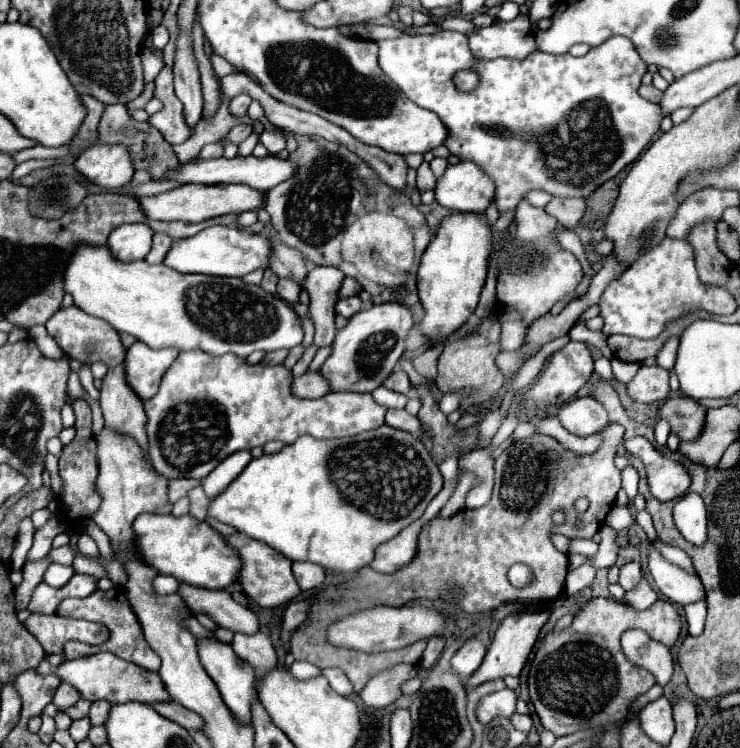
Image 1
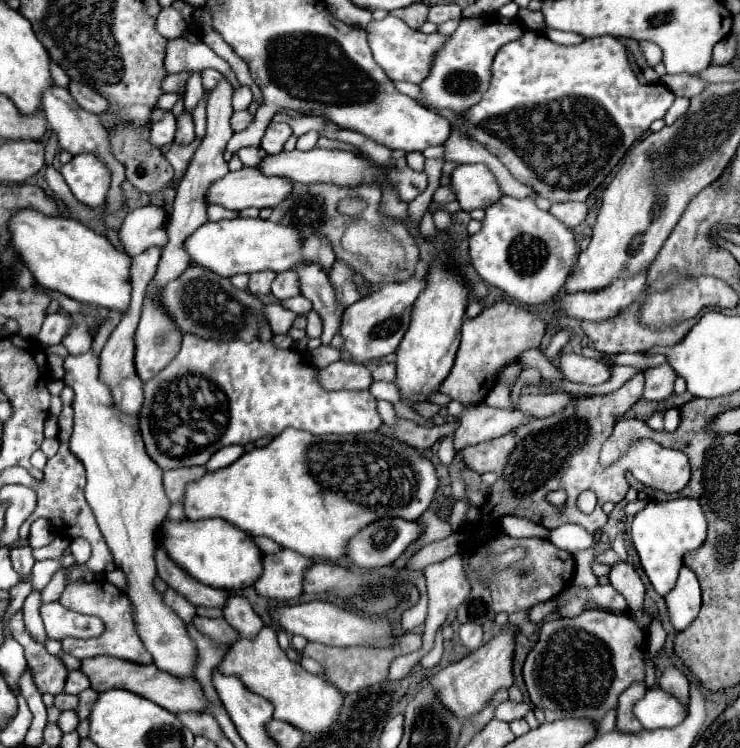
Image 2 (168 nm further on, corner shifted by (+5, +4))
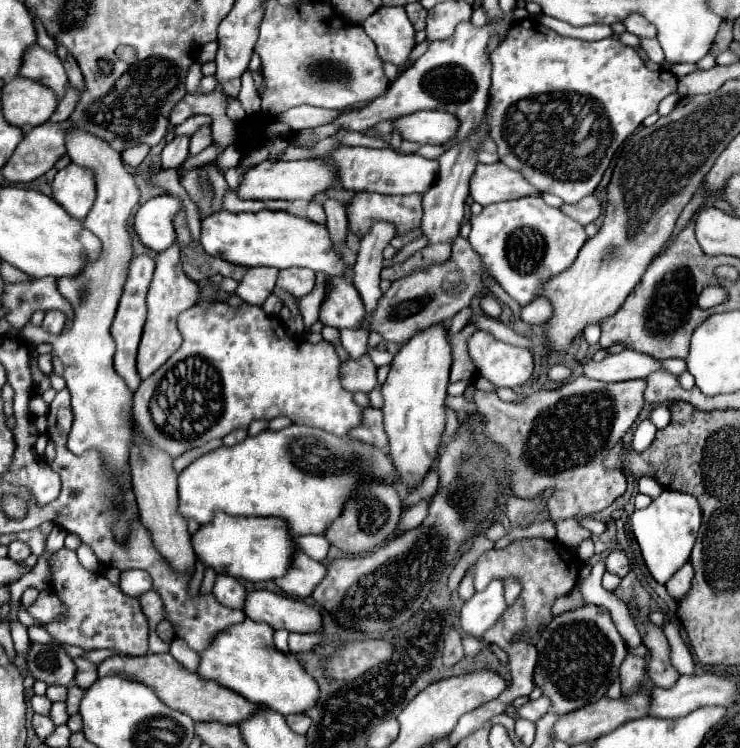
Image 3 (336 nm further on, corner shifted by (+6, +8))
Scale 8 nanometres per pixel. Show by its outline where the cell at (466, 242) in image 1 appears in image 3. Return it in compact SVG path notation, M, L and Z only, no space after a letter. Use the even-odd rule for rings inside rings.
M440 322L416 332L400 348L390 366L388 380L382 386L384 424L390 438L388 452L394 456L394 466L398 468L398 474L402 476L402 484L406 488L414 488L422 482L438 454L446 422L444 398L450 364L452 364L450 336L446 324Z

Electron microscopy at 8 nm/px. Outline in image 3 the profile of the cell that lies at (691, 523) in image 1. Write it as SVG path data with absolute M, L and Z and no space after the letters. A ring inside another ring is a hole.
M664 490L650 506L634 510L630 518L632 532L640 544L642 558L658 584L666 584L690 558L696 534L702 524L702 510L694 496L678 494L674 490Z

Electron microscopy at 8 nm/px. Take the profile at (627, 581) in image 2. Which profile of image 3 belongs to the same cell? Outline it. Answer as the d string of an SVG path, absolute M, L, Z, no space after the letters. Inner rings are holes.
M620 550L618 552L610 552L610 556L606 558L606 570L616 574L616 576L620 576L620 578L624 578L630 572L630 562L628 562L626 554L620 552Z

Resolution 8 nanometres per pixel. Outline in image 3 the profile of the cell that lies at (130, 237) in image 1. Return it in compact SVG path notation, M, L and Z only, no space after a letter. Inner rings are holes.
M162 194L144 202L134 216L134 232L138 240L154 250L162 252L176 240L172 216L180 210L180 202L174 196Z

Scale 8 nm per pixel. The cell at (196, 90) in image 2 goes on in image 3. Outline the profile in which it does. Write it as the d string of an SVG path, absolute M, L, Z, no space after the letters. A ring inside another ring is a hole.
M190 116L186 122L182 122L180 126L176 126L176 136L180 136L180 134L192 136L192 134L194 134L194 130L196 130L198 126L206 124L206 122L210 122L210 118L208 118L208 116Z

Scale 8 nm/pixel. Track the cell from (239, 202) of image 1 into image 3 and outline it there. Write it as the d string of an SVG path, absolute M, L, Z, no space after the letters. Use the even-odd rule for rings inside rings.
M266 160L244 172L240 186L234 190L242 200L312 200L316 192L322 192L334 184L334 170L324 166L320 160Z

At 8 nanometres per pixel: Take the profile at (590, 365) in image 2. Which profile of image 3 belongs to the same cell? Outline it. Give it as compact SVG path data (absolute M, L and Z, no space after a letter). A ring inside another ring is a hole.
M624 350L614 356L608 354L602 362L588 360L582 364L582 368L588 378L602 382L624 382L632 378L646 378L650 372L660 370L662 364L648 354Z

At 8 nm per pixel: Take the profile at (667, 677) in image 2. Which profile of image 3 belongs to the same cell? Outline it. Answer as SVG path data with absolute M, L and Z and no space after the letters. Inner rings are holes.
M650 626L644 638L644 646L650 652L650 664L648 664L648 676L654 684L674 684L680 674L670 662L670 644L658 626Z

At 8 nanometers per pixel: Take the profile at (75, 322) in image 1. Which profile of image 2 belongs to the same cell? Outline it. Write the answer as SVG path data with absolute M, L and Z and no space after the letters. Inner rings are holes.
M49 314L45 316L45 322L43 322L43 328L37 336L37 342L41 346L53 346L53 344L61 344L63 336L67 334L69 330L69 324L71 320L65 318L65 316L59 316L59 314Z

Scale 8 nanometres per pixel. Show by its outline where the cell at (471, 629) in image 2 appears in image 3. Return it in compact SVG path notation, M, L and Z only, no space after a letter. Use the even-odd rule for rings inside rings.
M492 580L482 592L476 592L468 602L464 602L460 612L460 626L464 634L480 638L506 610L502 580Z

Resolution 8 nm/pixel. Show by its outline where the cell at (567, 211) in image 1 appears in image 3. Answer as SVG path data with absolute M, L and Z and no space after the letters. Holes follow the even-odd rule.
M586 196L576 204L562 204L560 210L570 216L572 220L580 222L582 226L594 222L600 216L600 202L594 196Z

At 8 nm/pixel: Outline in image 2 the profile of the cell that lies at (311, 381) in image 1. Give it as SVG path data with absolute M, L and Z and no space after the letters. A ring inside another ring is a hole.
M339 360L319 370L319 382L325 390L369 390L373 378L367 366Z

